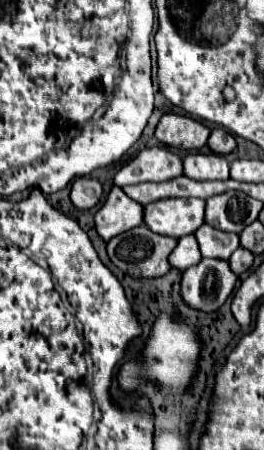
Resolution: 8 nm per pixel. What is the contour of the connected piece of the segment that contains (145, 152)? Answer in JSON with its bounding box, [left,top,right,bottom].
[114,147,182,187]

